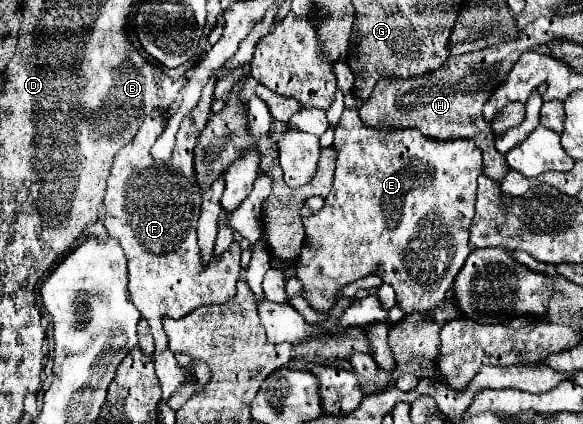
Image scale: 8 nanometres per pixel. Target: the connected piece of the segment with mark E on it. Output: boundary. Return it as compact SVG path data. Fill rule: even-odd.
M345 109L341 115L339 125L335 127L335 141L333 147L337 149L337 171L335 171L335 181L333 189L325 199L325 207L319 209L317 213L303 217L303 227L305 227L305 243L301 249L301 255L297 259L297 273L295 277L303 283L303 299L313 307L323 313L329 313L329 309L335 305L337 295L341 289L365 275L381 275L383 283L389 283L395 293L397 293L397 303L405 313L413 311L429 311L433 309L449 289L453 287L455 275L463 267L467 255L469 255L469 223L473 219L473 203L475 203L475 191L477 191L477 177L483 173L483 161L481 161L481 149L475 147L473 141L433 141L417 129L379 129L379 127L369 127L361 121L357 109Z

